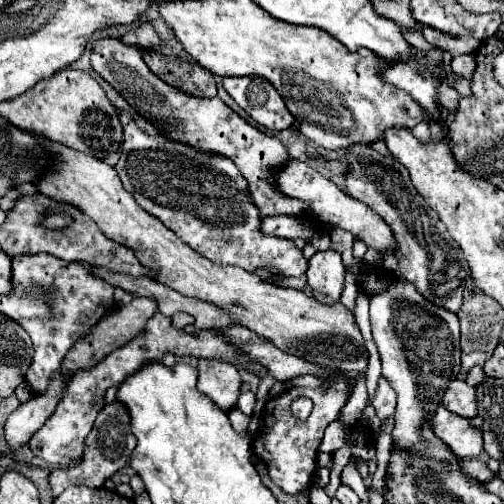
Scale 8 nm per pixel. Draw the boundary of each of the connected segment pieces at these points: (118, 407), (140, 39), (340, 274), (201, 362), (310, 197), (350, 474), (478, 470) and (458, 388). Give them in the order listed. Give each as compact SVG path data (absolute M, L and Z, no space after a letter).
M120 401L104 405L104 409L98 413L94 429L86 437L86 449L84 449L82 463L76 465L76 467L52 471L50 485L52 485L54 497L60 495L70 485L86 485L86 487L92 487L92 489L102 487L106 479L110 479L116 471L120 471L128 463L128 457L132 455L134 447L136 447L136 439L130 433L130 413L128 413L126 405L120 403Z
M150 21L140 23L136 29L122 35L122 41L126 45L136 45L140 49L158 49L160 47L160 35L152 27Z
M318 251L308 261L308 285L314 289L314 297L326 305L332 305L340 299L344 285L346 267L338 251Z
M198 359L198 391L208 395L220 409L230 411L240 395L240 375L238 369L228 361L218 359Z
M290 159L284 165L272 169L272 177L274 177L274 185L276 189L286 195L286 197L294 197L304 201L310 209L310 215L314 213L314 217L322 223L322 225L332 225L332 227L340 227L344 231L350 231L356 239L364 241L370 249L378 251L380 255L390 255L396 253L396 241L394 241L394 233L392 229L386 225L386 221L382 221L382 217L378 217L378 213L374 213L368 205L364 205L362 201L356 201L354 197L346 195L342 189L338 189L330 179L326 179L324 175L320 175L314 167L310 167L304 161L298 159Z
M351 458L349 463L343 468L341 473L341 484L348 485L354 489L360 500L369 501L369 490L366 488L364 481L357 471L354 460Z
M460 459L460 461L458 461L458 467L460 467L460 471L462 471L462 473L466 473L468 477L478 479L480 483L488 481L488 477L492 477L492 475L494 475L494 473L492 473L492 471L490 471L482 461L478 461L478 459L470 459L470 461Z
M456 379L444 393L444 407L450 413L460 417L474 417L476 415L476 389L470 387L466 381Z

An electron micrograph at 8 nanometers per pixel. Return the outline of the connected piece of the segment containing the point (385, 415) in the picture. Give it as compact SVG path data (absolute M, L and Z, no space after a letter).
M380 377L378 381L378 389L376 389L376 397L372 401L378 417L382 419L382 423L386 423L392 415L394 415L394 409L396 409L396 393L394 389L390 389L390 383Z

